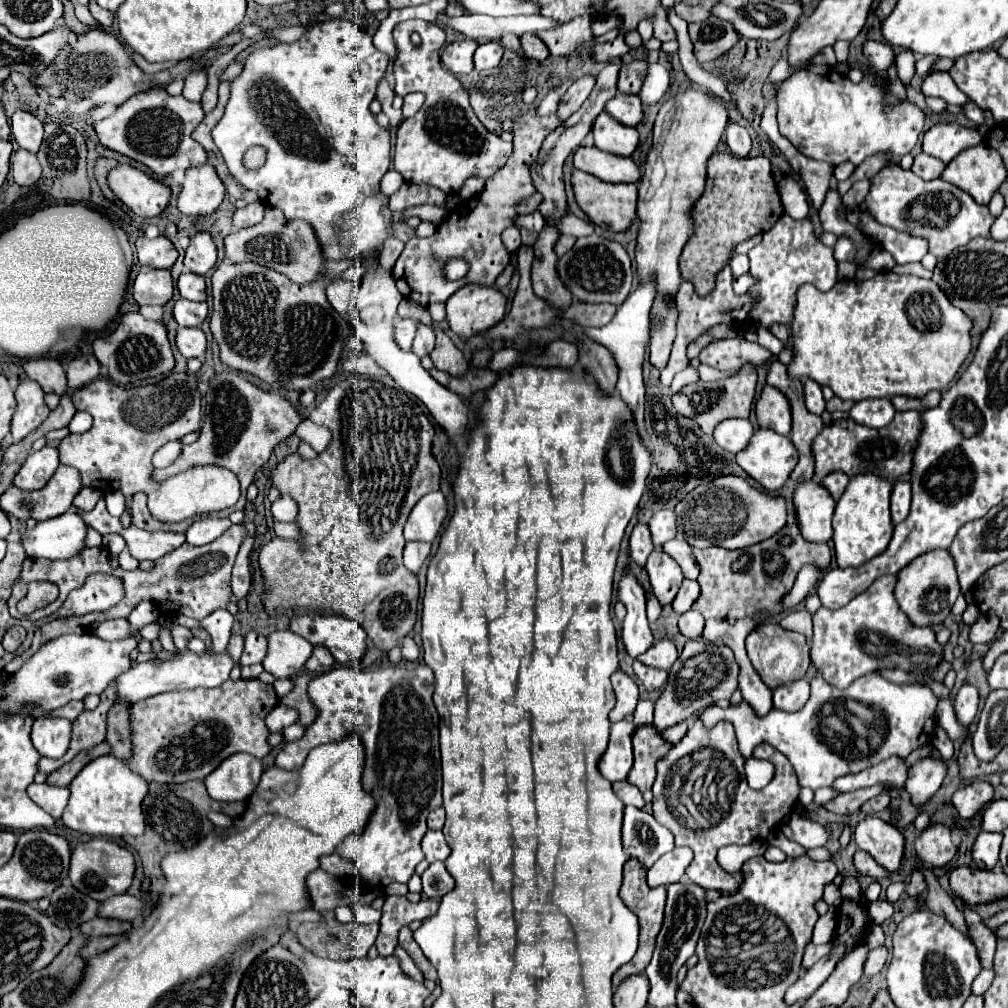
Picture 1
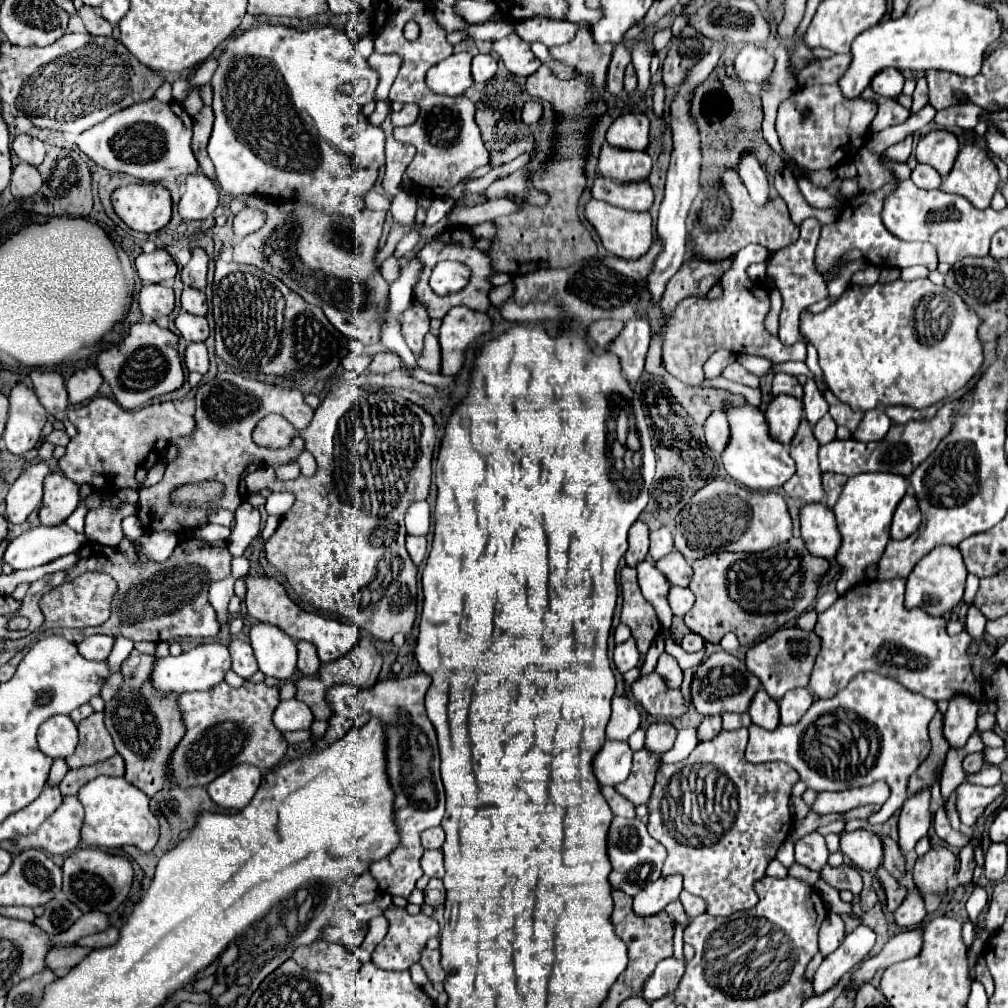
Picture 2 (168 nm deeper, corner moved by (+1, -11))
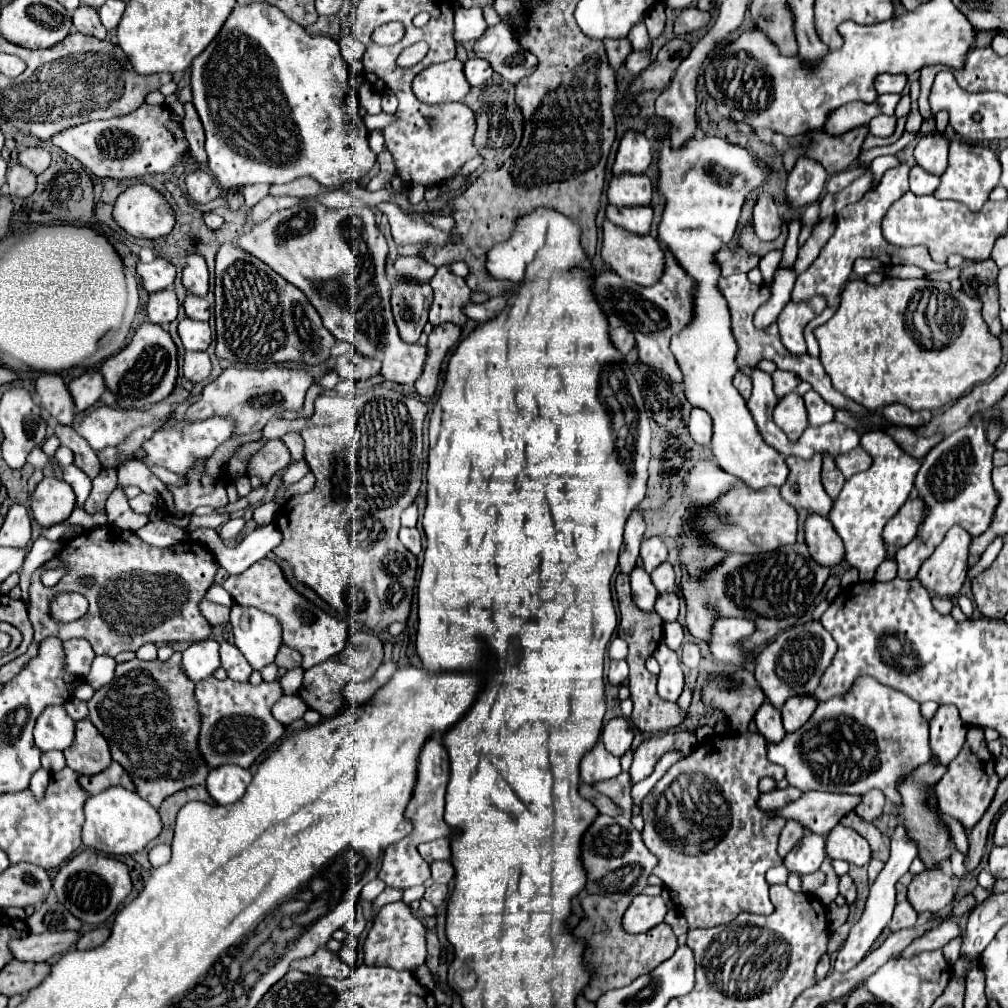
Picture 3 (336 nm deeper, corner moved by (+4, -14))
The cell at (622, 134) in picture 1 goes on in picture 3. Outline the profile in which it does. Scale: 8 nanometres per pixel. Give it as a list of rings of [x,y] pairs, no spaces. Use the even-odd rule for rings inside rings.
[[[621,174],[609,184],[607,198],[613,206],[651,206],[651,178],[647,174]]]

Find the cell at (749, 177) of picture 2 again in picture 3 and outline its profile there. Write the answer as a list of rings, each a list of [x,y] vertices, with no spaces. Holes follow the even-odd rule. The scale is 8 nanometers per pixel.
[[[763,194],[755,206],[755,216],[753,216],[755,234],[759,236],[759,240],[769,242],[781,234],[781,226],[783,226],[783,220],[777,212],[773,198],[769,194]]]

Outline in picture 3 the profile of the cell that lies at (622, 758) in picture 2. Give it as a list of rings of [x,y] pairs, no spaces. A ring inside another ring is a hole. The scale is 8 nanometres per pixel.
[[[597,742],[581,760],[581,782],[595,784],[607,778],[615,778],[621,772],[619,758],[609,754],[601,742]]]

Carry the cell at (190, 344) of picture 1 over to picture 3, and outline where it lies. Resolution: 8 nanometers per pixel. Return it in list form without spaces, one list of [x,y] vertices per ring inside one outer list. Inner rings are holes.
[[[185,352],[183,376],[191,382],[201,382],[211,374],[211,360],[207,352]]]

